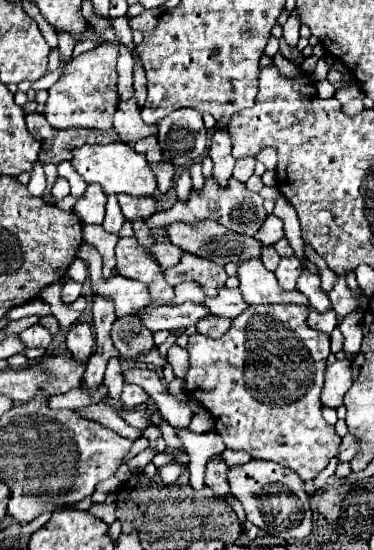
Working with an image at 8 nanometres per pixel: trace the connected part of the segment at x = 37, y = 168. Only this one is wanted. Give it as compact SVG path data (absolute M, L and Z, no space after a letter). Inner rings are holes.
M37 160L37 164L33 166L31 180L29 180L27 188L33 196L43 196L43 192L47 190L47 178L45 178L45 172L43 172L43 162Z

